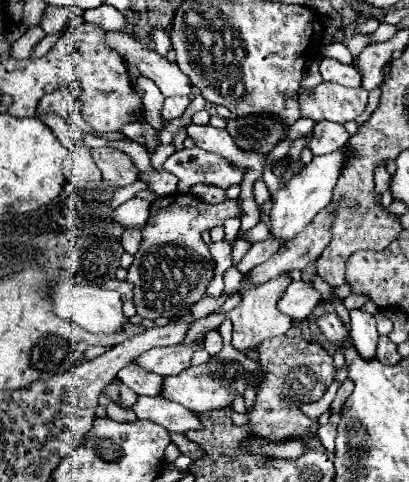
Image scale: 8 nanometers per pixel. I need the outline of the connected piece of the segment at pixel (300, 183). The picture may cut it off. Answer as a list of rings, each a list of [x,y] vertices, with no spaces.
[[[336,150],[336,152],[324,154],[324,156],[314,156],[314,160],[308,166],[304,166],[300,170],[300,174],[296,174],[296,178],[288,180],[288,182],[274,176],[274,172],[270,168],[270,160],[268,160],[264,166],[262,180],[266,182],[266,186],[272,194],[272,202],[274,202],[272,210],[270,210],[270,232],[282,240],[292,240],[296,234],[300,234],[300,230],[304,230],[304,226],[308,226],[308,222],[312,222],[312,218],[328,202],[332,202],[334,186],[348,160],[350,158],[344,150]]]

